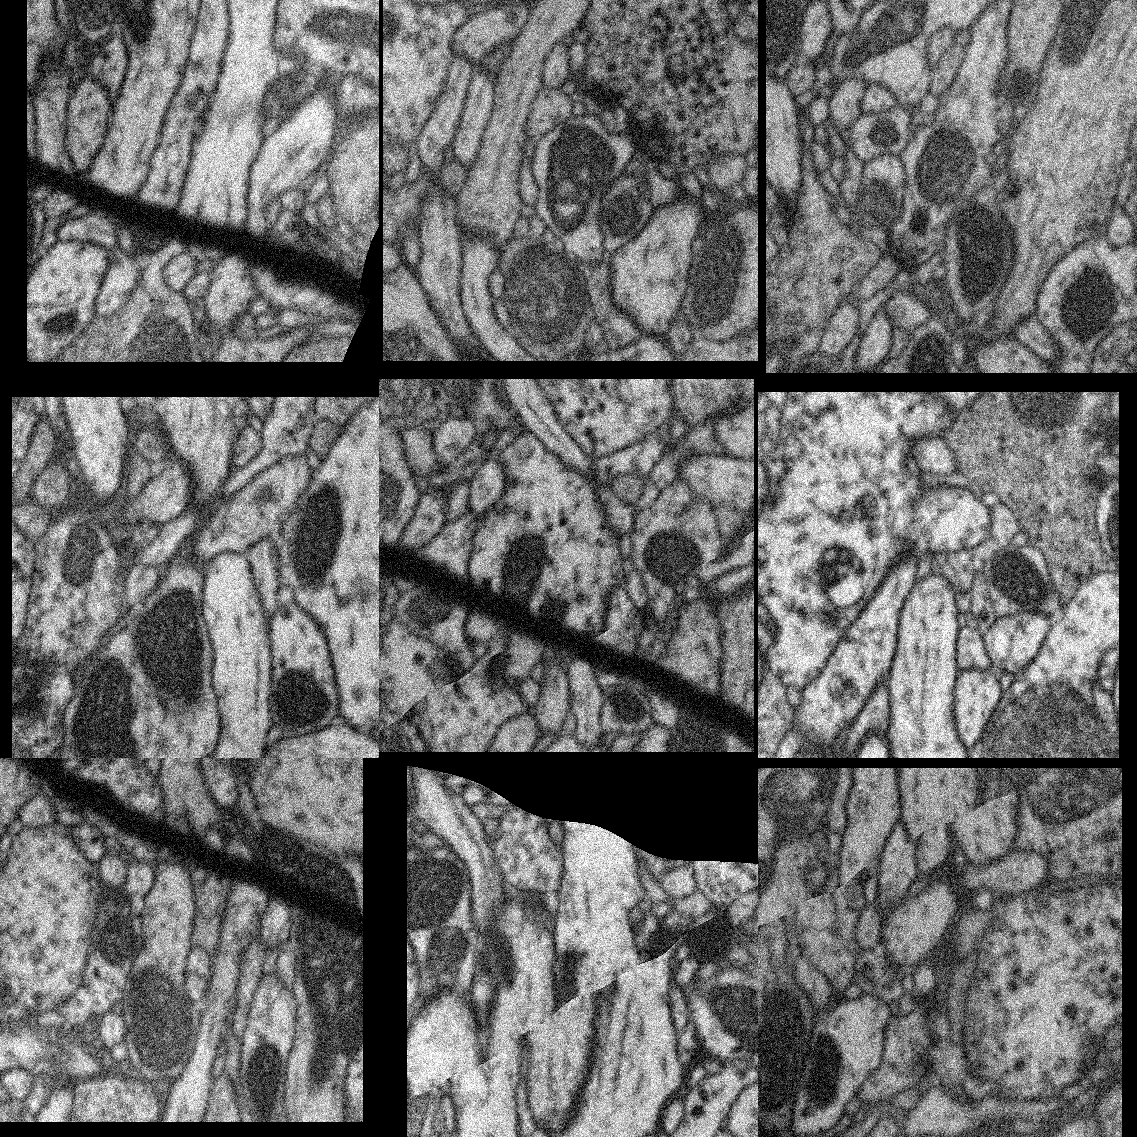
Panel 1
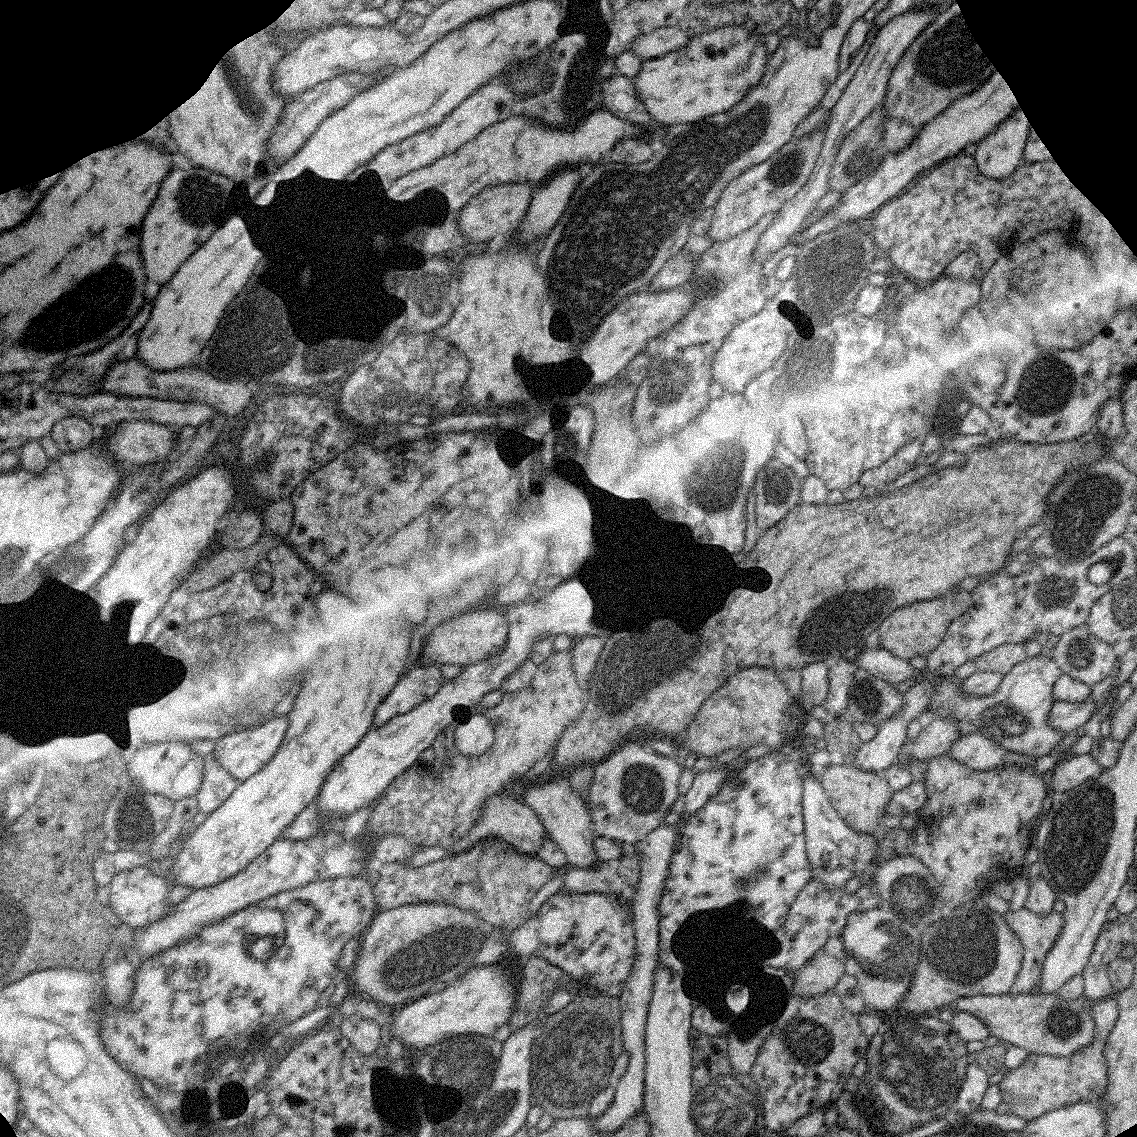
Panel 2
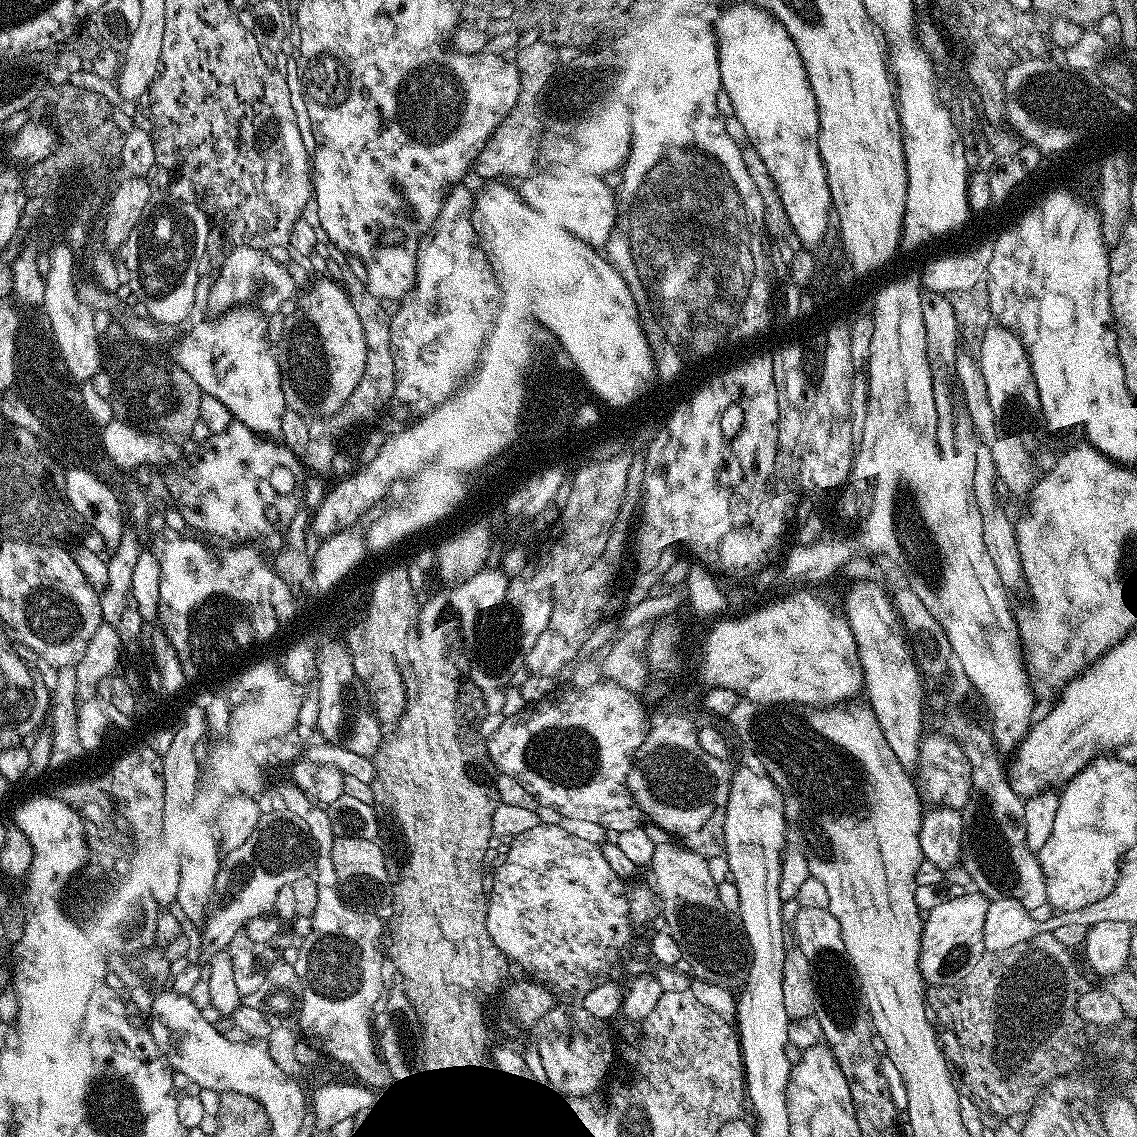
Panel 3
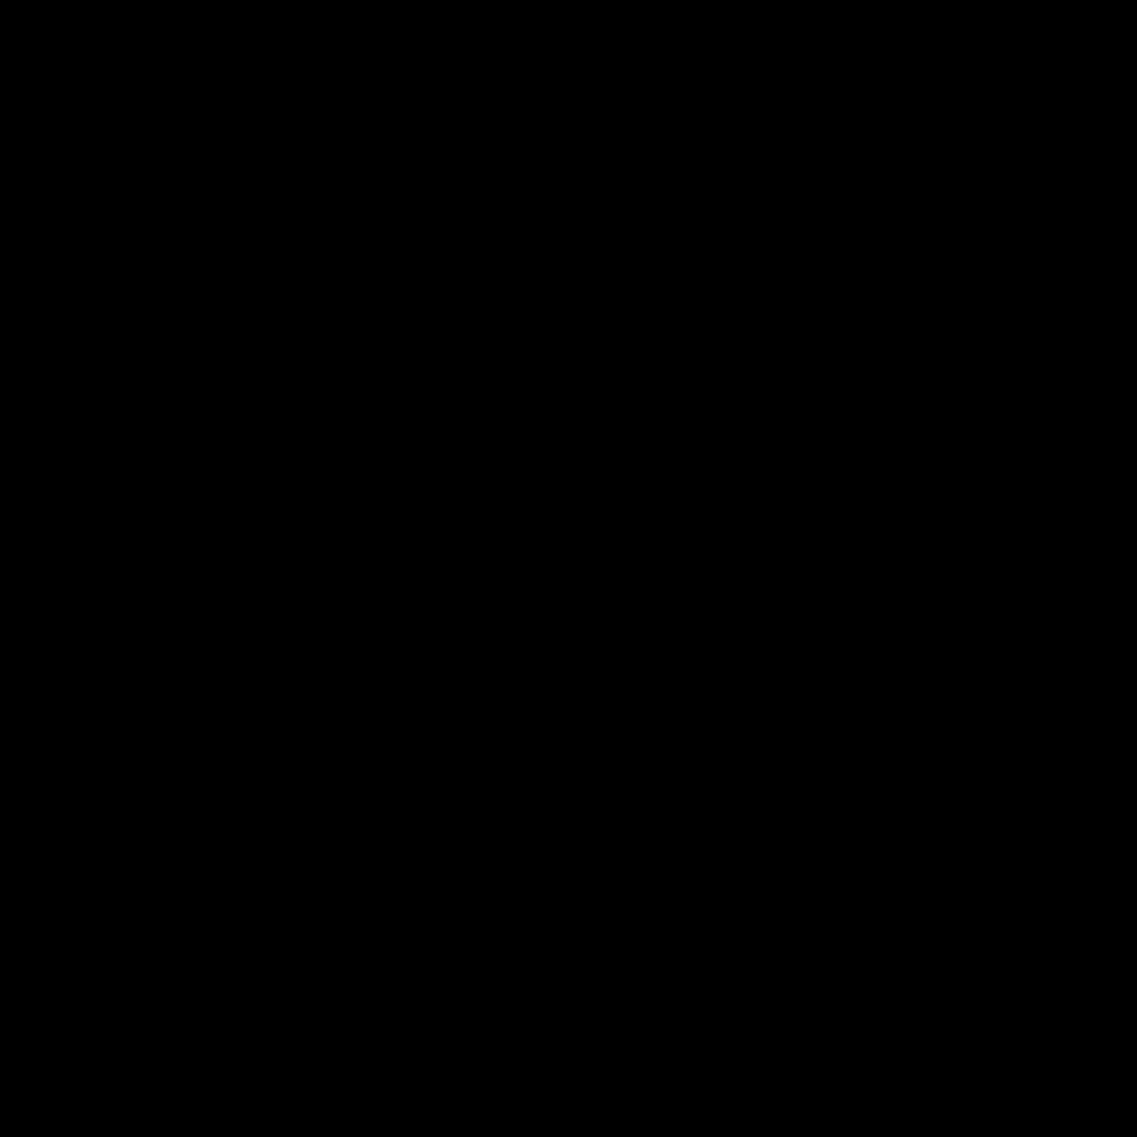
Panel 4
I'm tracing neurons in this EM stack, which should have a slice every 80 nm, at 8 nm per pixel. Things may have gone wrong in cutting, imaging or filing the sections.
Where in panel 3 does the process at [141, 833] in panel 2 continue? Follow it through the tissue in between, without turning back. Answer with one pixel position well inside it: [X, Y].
[582, 91]

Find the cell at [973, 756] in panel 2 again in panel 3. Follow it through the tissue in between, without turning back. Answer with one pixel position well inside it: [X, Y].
[241, 817]

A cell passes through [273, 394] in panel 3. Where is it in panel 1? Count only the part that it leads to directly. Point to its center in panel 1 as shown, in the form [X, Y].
[649, 276]

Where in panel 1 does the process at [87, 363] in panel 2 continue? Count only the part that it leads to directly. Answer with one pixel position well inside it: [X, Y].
[262, 555]

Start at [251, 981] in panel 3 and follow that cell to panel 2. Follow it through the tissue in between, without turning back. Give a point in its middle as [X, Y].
[1077, 653]

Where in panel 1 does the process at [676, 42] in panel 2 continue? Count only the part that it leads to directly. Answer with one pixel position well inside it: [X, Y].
[121, 275]

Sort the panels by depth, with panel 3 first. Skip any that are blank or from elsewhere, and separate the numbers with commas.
3, 1, 2

